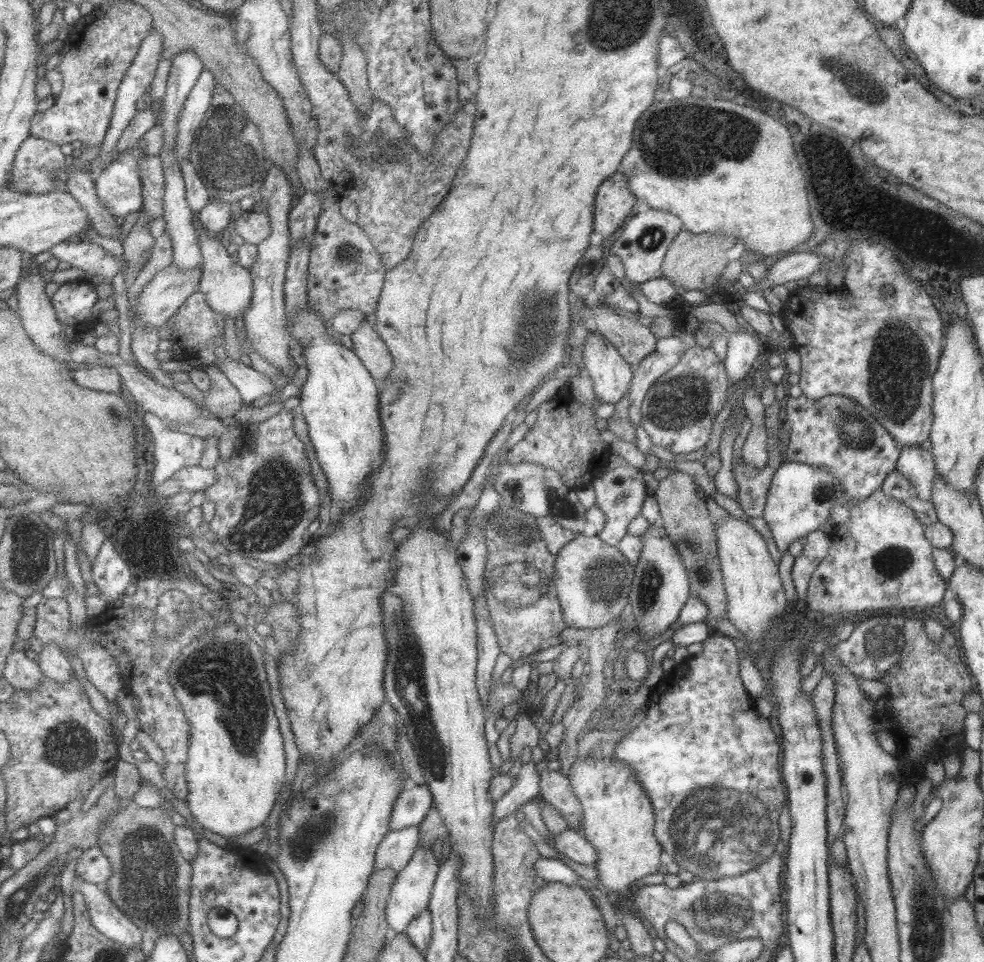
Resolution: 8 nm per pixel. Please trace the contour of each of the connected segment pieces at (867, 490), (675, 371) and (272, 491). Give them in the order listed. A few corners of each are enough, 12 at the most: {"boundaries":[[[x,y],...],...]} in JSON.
{"boundaries":[[[787,396],[786,460],[826,469],[853,502],[901,451],[845,396]],[[688,347],[641,406],[654,445],[710,440],[729,376],[714,349]],[[291,410],[206,491],[235,559],[290,563],[322,509]]]}

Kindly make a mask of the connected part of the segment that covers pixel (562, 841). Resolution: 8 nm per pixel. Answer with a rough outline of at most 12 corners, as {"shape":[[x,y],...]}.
{"shape":[[572,830],[556,835],[559,852],[586,866],[599,859],[584,834]]}

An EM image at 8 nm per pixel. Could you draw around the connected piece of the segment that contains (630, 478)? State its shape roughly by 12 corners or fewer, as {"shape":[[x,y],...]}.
{"shape":[[617,461],[591,486],[618,547],[649,495],[641,471]]}

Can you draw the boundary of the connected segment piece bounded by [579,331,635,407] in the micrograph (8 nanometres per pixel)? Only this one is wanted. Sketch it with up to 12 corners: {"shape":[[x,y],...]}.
{"shape":[[598,331],[579,353],[596,396],[612,407],[635,367]]}

